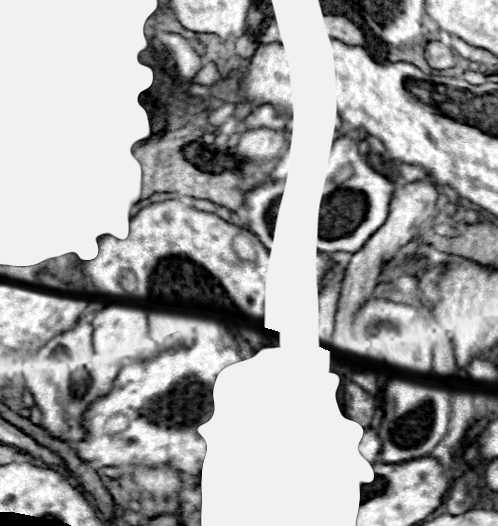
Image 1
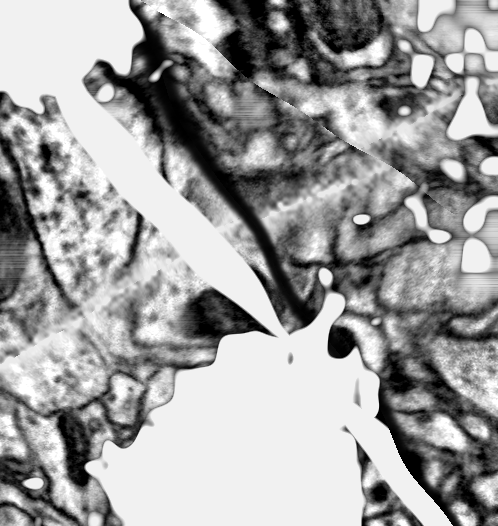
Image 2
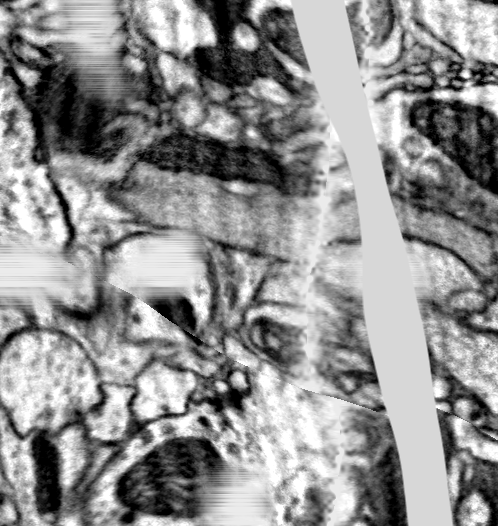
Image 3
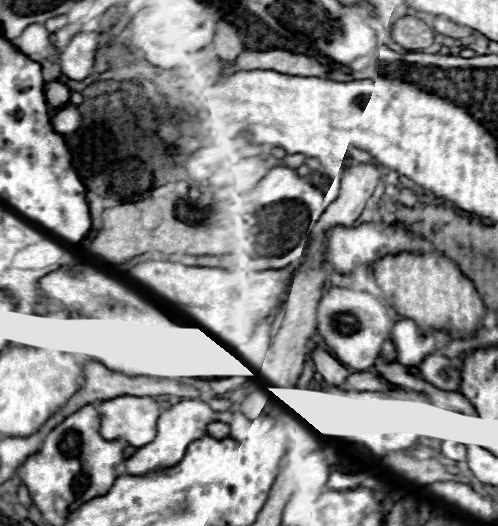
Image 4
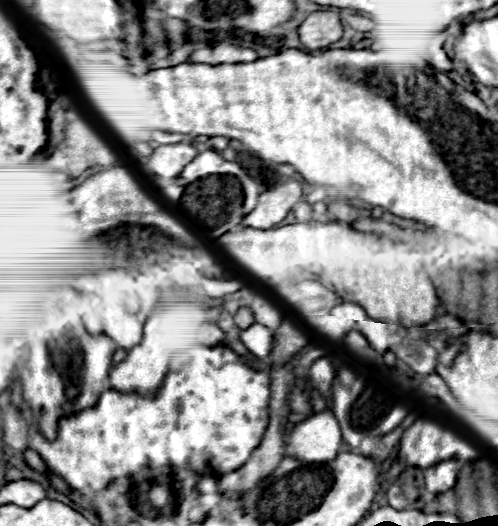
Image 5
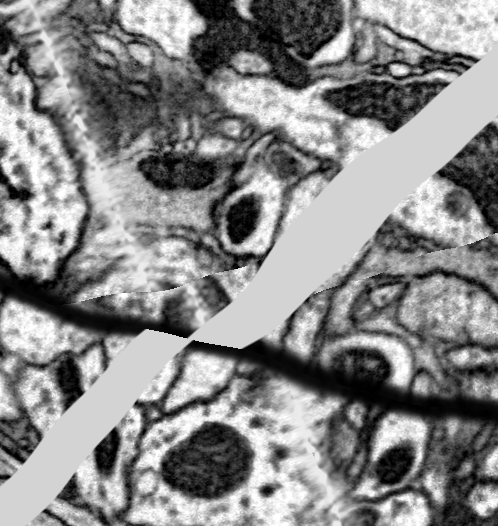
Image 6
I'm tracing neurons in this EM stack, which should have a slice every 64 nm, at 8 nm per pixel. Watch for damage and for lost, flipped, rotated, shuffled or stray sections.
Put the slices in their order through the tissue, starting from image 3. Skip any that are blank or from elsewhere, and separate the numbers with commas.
3, 2, 6, 1, 4, 5

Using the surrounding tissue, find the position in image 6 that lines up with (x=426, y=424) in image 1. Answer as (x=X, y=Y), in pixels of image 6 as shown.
(x=409, y=457)

